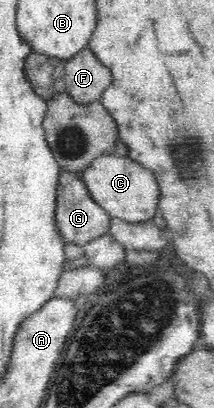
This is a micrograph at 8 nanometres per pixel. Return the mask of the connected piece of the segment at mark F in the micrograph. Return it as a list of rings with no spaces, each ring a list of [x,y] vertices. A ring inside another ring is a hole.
[[[90,48],[80,50],[70,60],[58,60],[45,54],[32,51],[25,60],[25,77],[32,85],[34,92],[48,101],[56,94],[65,92],[69,94],[80,106],[92,104],[101,100],[104,90],[112,84],[111,70],[106,68],[91,51]]]

